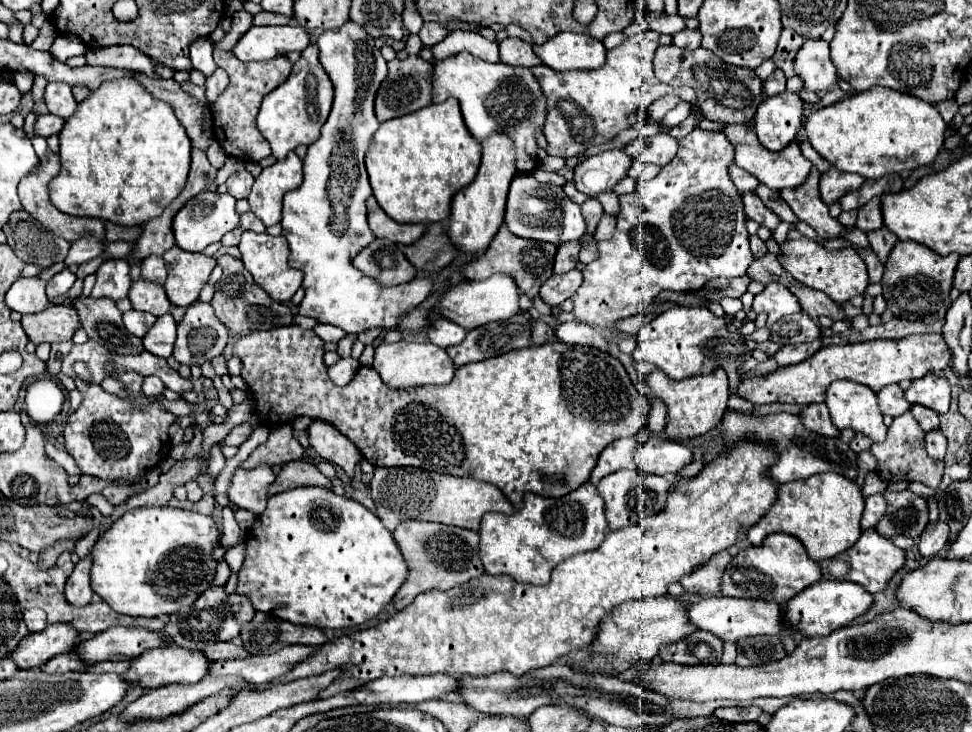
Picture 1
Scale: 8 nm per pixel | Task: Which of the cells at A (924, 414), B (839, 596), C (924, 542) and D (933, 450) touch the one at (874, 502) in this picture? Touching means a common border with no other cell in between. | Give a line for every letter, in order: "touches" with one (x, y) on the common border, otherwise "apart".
A: apart
B: apart
C: apart
D: apart

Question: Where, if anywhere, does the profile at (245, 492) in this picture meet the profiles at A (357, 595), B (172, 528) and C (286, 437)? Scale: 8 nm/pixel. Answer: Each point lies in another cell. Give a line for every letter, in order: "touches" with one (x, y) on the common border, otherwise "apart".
A: touches (265, 507)
B: apart
C: touches (256, 464)

